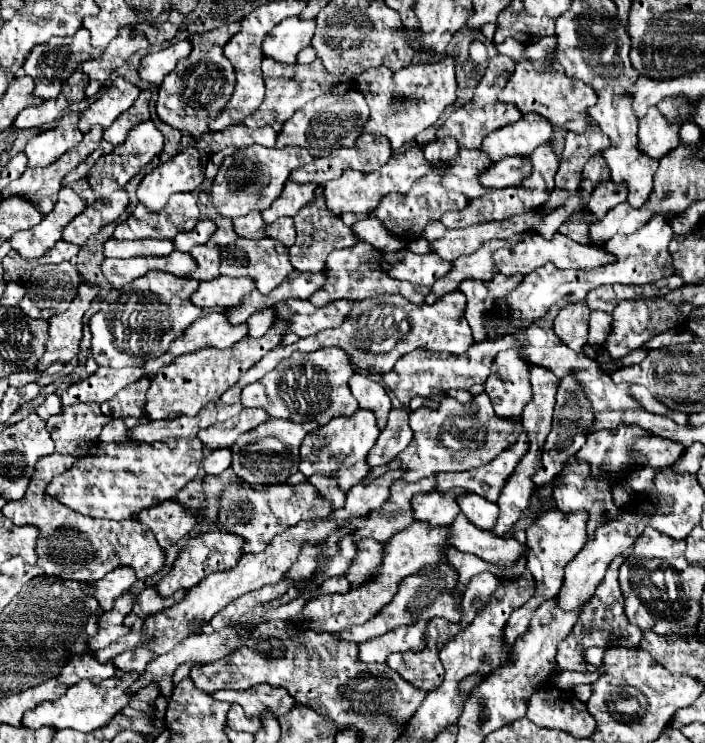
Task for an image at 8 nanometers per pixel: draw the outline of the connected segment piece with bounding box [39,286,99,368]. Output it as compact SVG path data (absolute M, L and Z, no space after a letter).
M93 286L89 294L77 294L71 302L71 308L67 312L49 318L49 342L45 356L39 360L39 368L47 368L51 362L71 360L81 342L81 330L83 330L83 314L89 308L91 300L97 296L99 286Z

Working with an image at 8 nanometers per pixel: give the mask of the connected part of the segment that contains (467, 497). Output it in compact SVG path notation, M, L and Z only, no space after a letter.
M463 494L459 500L461 512L469 518L469 522L473 522L477 528L481 530L491 530L497 522L497 514L499 514L499 506L481 498L479 494Z

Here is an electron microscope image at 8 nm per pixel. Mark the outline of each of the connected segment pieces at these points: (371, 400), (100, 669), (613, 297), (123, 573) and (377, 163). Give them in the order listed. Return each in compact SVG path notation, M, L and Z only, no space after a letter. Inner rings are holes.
M353 374L353 378L349 380L349 388L359 402L359 408L369 408L377 414L377 424L383 430L387 424L387 414L391 410L391 400L385 388L361 374Z
M73 654L69 658L69 662L63 666L61 674L59 674L59 682L63 684L75 684L83 678L91 678L91 680L105 680L113 674L115 666L113 662L101 664L97 662L91 654Z
M613 284L603 285L603 288L593 288L589 290L585 302L589 310L603 310L603 312L612 315L614 307L625 299L635 299L639 293L637 286Z
M119 566L113 572L109 572L105 578L97 580L91 594L101 602L101 610L107 610L107 604L109 602L113 604L115 598L125 590L129 590L135 582L137 582L135 570L131 566Z
M361 134L361 172L379 170L393 156L391 144L381 134Z

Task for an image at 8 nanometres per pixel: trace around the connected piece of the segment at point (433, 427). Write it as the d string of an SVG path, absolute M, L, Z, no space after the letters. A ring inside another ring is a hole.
M485 392L475 396L472 404L479 408L477 412L471 412L469 404L459 404L459 402L453 402L453 400L441 400L437 410L419 408L419 410L411 412L409 414L409 424L411 424L411 430L415 432L415 438L409 444L409 448L403 454L399 454L399 458L395 458L390 463L373 468L371 474L361 483L367 485L371 480L383 475L387 470L396 470L397 468L405 468L407 470L407 474L403 478L409 480L409 482L415 482L415 480L421 480L425 476L439 474L439 472L469 470L469 468L483 466L487 462L491 462L497 454L503 454L509 446L513 446L517 442L519 434L523 432L523 426L521 426L519 420L495 416L493 405ZM457 418L469 418L469 420L477 418L479 424L485 428L485 438L483 440L457 440L459 442L457 450L443 446L441 436L447 430L445 426L451 424Z

